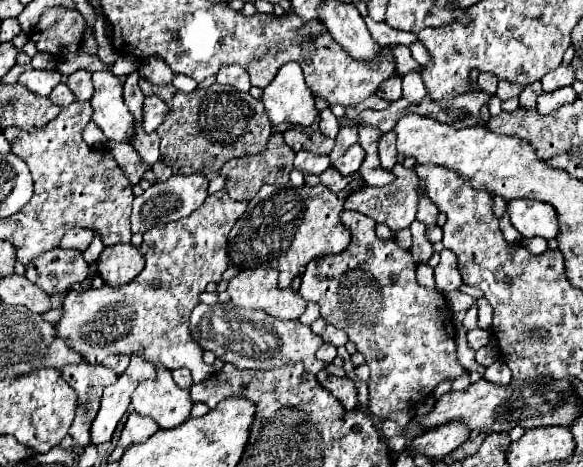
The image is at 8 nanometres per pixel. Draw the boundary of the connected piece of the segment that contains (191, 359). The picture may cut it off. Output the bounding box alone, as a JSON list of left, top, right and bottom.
[57,189,245,383]

